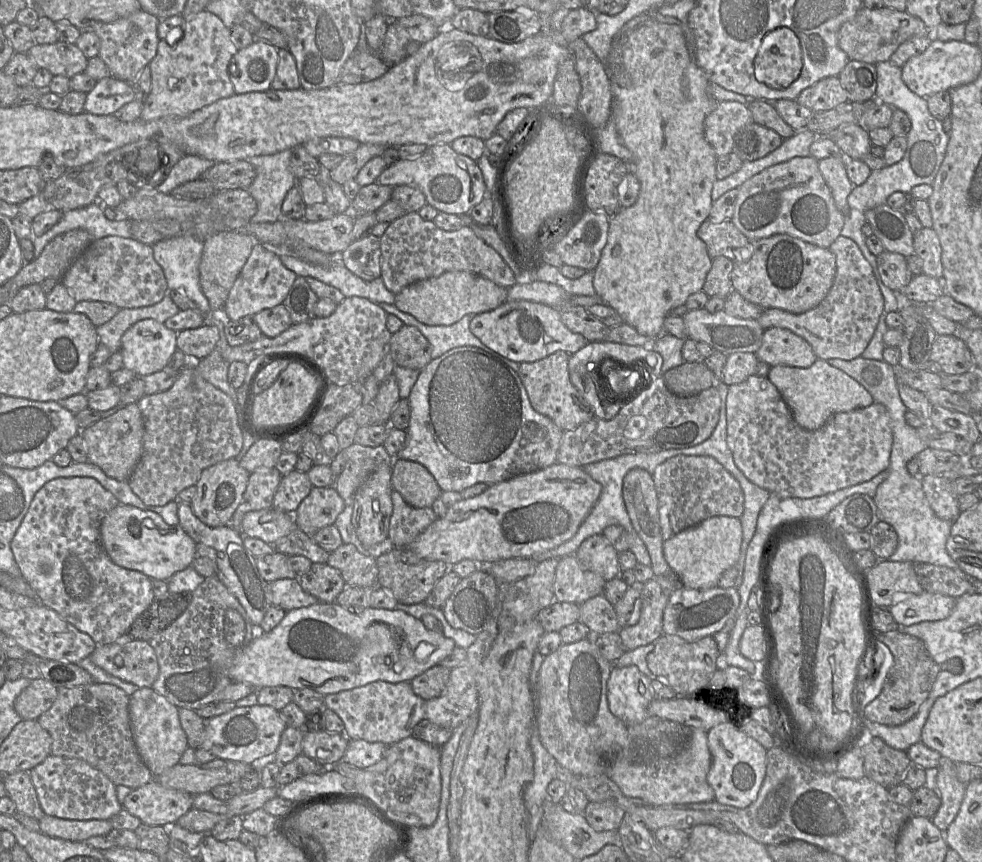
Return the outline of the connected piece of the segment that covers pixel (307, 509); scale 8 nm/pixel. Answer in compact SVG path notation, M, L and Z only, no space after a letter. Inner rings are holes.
M334 486L312 487L294 512L294 521L305 534L312 536L321 528L333 525L345 502Z

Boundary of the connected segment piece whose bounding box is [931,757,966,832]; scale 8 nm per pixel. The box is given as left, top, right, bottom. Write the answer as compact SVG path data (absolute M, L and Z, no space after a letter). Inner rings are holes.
M943 759L936 769L935 789L941 798L941 806L931 819L933 824L945 832L956 818L964 799L966 785L959 781L956 763Z

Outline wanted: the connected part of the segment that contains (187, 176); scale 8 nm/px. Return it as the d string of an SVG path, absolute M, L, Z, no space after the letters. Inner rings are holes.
M184 155L170 170L167 177L157 187L161 193L170 193L177 186L200 179L204 171L215 162L198 155Z

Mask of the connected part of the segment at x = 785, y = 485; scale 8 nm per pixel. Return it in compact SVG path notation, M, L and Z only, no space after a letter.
M752 375L739 384L729 386L726 399L726 417L727 445L732 452L733 459L737 467L751 482L780 497L813 498L817 496L823 496L841 490L843 488L867 482L890 466L890 456L893 444L890 416L886 407L883 404L877 402L874 402L873 404L865 408L859 408L850 412L840 412L834 414L822 428L815 431L809 431L803 429L795 422L792 413L788 405L784 401L783 397L781 396L780 392L767 377Z

